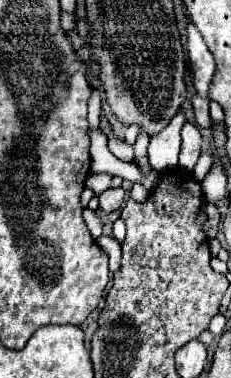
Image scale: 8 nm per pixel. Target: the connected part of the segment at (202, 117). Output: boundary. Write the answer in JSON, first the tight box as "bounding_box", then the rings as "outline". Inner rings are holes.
{"bounding_box":[192,95,212,127],"outline":[[[196,95],[192,99],[194,103],[194,113],[196,113],[196,123],[202,127],[212,127],[212,119],[210,119],[210,111],[208,111],[208,101],[202,99],[200,95]]]}

